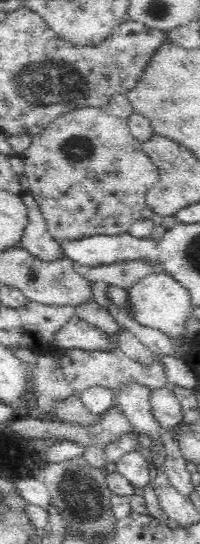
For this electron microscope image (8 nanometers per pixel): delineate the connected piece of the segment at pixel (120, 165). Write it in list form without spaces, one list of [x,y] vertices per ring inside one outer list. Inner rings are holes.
[[[82,107],[71,113],[62,115],[53,123],[50,123],[49,126],[46,126],[46,129],[42,133],[33,136],[31,144],[21,153],[20,157],[24,161],[22,175],[26,175],[26,179],[30,183],[29,189],[33,193],[35,200],[40,204],[48,220],[49,232],[57,240],[63,239],[64,237],[69,237],[70,239],[82,238],[88,235],[118,235],[128,231],[134,221],[143,217],[142,210],[147,206],[145,198],[147,189],[159,177],[159,167],[142,149],[141,142],[131,134],[126,119],[109,115],[105,107]]]

